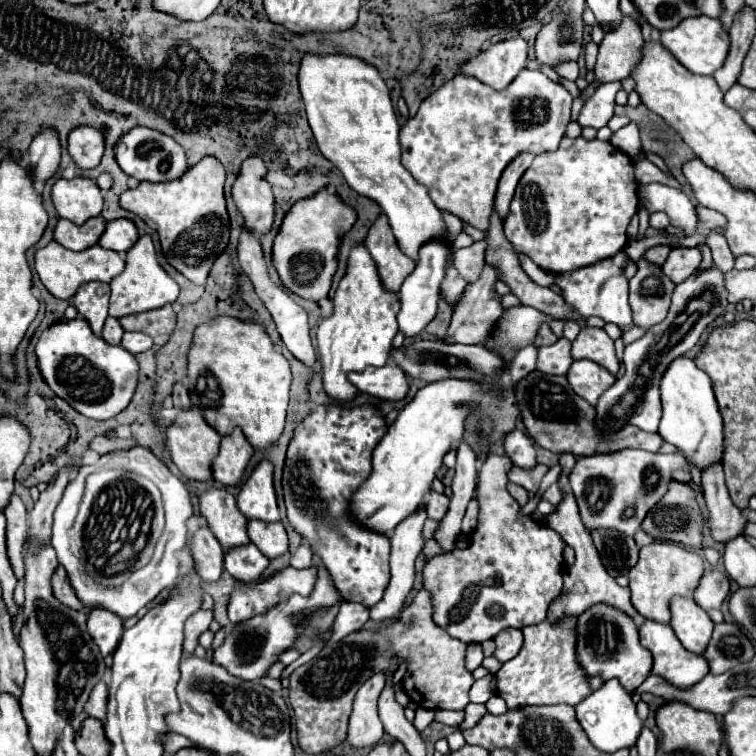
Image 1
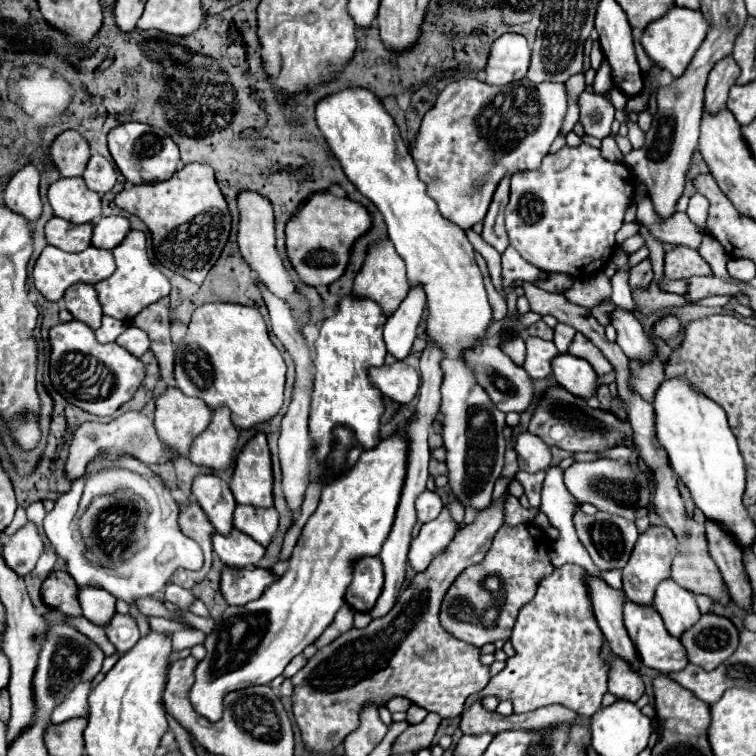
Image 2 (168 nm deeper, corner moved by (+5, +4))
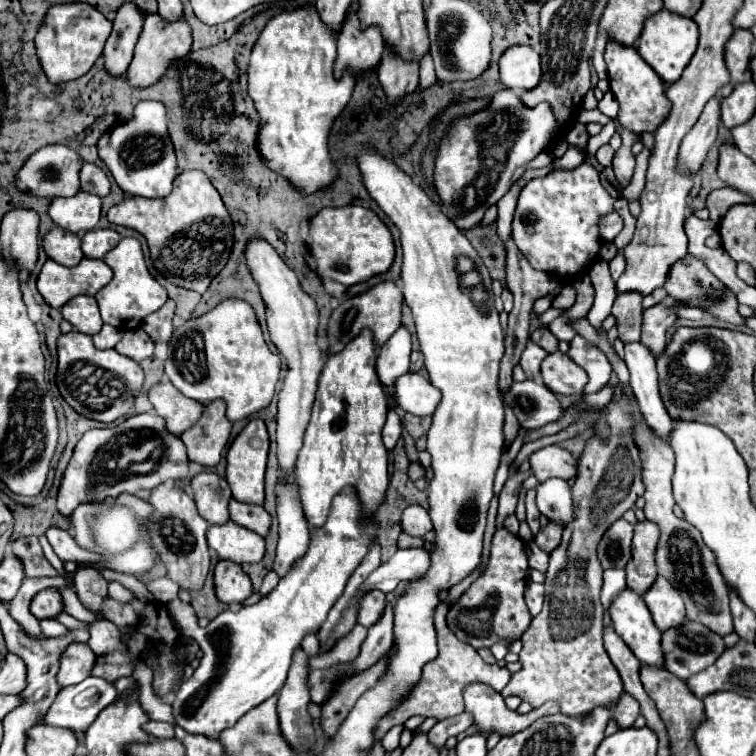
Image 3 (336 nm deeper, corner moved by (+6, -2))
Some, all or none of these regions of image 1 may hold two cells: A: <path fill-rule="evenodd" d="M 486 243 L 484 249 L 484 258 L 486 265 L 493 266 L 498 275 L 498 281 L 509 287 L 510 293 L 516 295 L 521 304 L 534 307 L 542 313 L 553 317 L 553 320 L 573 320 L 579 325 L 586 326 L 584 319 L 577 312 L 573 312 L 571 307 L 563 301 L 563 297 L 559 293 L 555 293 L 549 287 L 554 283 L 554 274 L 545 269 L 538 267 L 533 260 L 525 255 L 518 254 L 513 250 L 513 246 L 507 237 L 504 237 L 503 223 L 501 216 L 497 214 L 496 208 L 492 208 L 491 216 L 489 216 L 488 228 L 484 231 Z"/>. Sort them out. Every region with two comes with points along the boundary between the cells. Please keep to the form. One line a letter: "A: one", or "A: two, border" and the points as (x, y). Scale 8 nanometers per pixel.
A: two, border (518, 254), (517, 257), (522, 270), (534, 282), (548, 287)

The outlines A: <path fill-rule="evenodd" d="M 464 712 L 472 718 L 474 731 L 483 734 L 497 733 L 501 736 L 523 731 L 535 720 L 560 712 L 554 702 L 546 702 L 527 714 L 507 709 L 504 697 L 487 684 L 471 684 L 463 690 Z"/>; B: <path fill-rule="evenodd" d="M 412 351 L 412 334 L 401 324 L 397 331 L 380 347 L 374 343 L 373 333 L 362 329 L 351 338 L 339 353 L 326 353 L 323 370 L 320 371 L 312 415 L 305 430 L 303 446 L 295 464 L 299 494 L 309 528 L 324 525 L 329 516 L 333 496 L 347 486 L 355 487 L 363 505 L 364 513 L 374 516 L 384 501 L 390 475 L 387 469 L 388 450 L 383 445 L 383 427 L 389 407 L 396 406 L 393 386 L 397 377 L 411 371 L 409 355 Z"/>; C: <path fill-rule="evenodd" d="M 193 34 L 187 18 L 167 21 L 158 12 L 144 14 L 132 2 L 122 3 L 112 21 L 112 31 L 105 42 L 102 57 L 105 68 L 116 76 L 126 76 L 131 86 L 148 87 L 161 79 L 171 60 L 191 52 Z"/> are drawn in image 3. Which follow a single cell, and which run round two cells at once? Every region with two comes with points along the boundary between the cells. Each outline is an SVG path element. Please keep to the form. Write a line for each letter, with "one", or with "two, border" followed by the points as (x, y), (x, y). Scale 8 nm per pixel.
A: one
B: two, border (379, 347), (377, 349), (374, 369), (383, 387), (389, 406)
C: two, border (144, 14), (143, 23), (125, 74)

